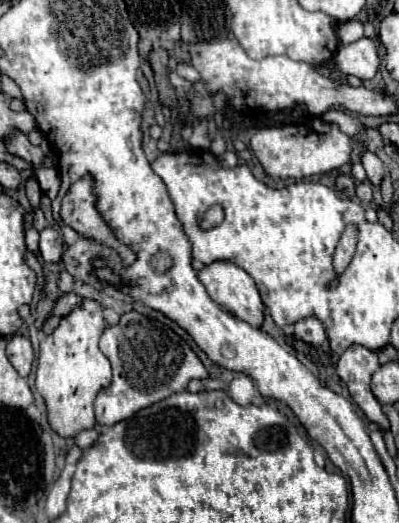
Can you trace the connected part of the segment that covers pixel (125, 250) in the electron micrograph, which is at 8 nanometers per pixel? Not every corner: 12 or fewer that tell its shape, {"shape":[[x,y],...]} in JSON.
{"shape":[[86,174],[64,196],[62,220],[80,234],[112,246],[124,264],[134,250],[116,238],[96,204]]}

